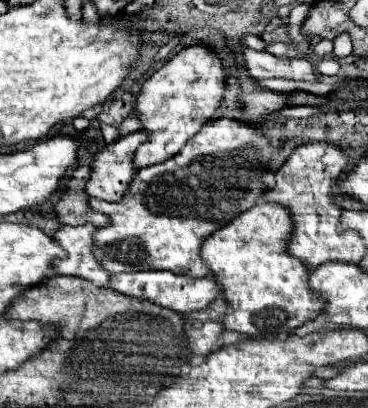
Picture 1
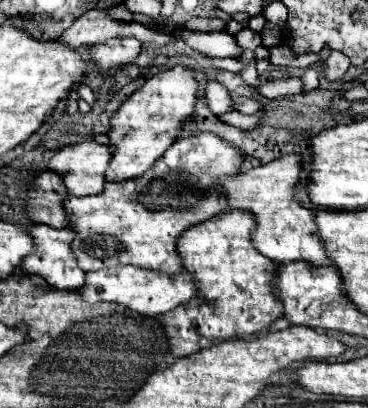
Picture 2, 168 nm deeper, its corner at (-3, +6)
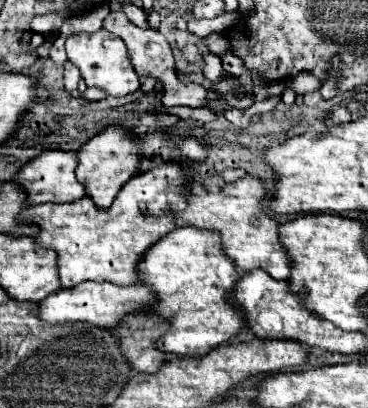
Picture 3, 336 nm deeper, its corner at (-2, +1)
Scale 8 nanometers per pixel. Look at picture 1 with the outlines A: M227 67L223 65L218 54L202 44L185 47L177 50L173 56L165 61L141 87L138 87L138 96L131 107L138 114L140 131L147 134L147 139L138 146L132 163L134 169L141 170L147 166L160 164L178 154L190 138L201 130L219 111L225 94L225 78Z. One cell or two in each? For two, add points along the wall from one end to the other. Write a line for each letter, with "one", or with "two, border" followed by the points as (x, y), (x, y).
A: one

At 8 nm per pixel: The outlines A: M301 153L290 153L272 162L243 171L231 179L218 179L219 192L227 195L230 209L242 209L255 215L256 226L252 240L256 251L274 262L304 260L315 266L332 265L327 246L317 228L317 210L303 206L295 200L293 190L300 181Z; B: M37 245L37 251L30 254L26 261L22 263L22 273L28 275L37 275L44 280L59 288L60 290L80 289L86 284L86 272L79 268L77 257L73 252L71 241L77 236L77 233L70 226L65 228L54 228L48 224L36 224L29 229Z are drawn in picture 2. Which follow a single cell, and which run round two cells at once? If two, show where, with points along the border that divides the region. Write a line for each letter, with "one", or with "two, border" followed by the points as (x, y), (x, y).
A: one
B: one

